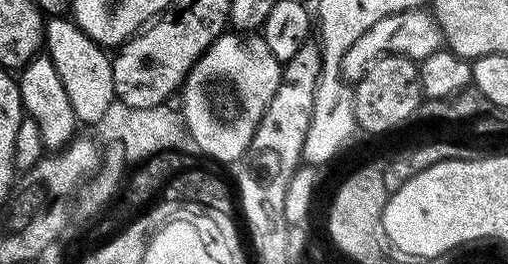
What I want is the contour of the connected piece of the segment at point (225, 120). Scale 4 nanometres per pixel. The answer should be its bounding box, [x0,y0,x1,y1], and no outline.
[182,31,283,162]

